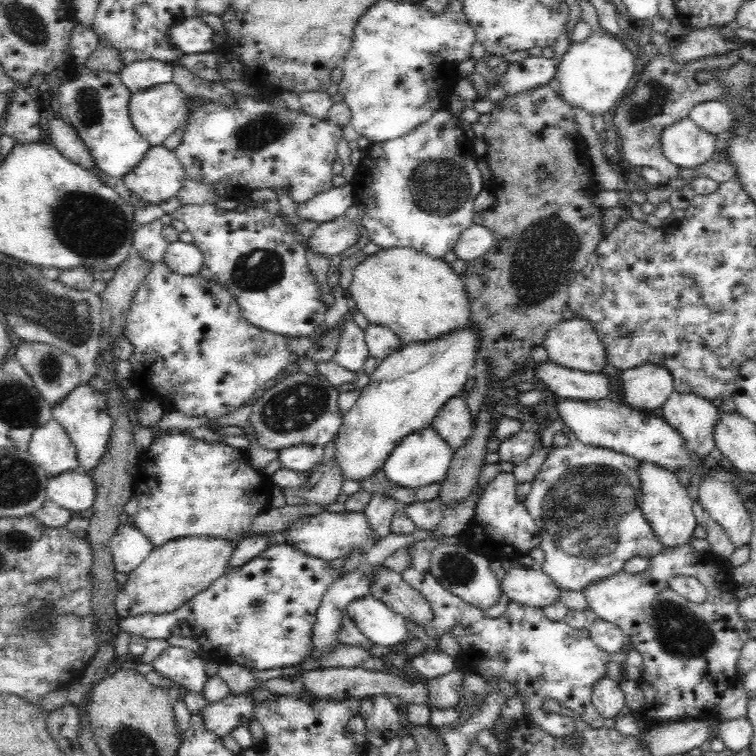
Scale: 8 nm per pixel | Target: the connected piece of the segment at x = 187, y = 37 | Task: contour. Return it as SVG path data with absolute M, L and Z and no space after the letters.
M187 18L180 24L170 26L168 39L172 46L184 54L213 52L216 51L216 47L212 45L212 31L213 28L206 25L201 18Z

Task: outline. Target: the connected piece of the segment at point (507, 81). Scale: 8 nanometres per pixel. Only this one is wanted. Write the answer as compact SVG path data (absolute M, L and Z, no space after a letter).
M530 55L520 62L508 65L508 70L500 77L500 85L507 94L516 96L537 86L548 85L554 78L557 63L551 59Z

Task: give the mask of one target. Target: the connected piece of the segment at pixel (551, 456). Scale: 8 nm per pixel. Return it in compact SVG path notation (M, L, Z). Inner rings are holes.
M554 418L554 422L552 422L550 426L546 426L544 432L542 432L542 429L539 431L539 446L546 446L548 448L547 459L538 471L535 479L531 482L531 491L523 500L523 503L530 513L530 516L535 520L536 526L539 528L539 536L542 538L540 548L546 553L545 562L540 568L550 576L559 589L582 591L585 586L592 585L593 582L600 581L602 578L613 577L618 574L618 572L621 572L622 566L624 566L625 562L629 561L630 558L643 556L651 559L661 552L664 552L662 543L660 543L659 539L655 536L650 523L646 520L639 505L638 461L635 458L614 452L614 450L582 444L582 442L574 436L574 433L564 425L564 421L558 418ZM556 432L562 432L564 436L568 436L568 444L566 444L566 446L552 448L552 440L554 436L556 436Z

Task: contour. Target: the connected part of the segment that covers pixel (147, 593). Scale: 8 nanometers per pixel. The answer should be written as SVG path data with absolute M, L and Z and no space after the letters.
M190 536L158 546L148 558L128 575L124 590L115 595L115 609L120 618L140 614L168 614L222 577L234 552L232 541L221 537Z

